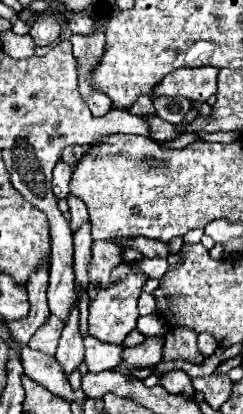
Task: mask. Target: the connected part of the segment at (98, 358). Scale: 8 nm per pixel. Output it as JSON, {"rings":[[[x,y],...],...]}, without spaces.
{"rings":[[[92,335],[84,337],[86,343],[86,365],[90,373],[100,373],[106,369],[114,369],[122,361],[122,349],[124,345],[112,345],[112,343],[102,343]]]}

